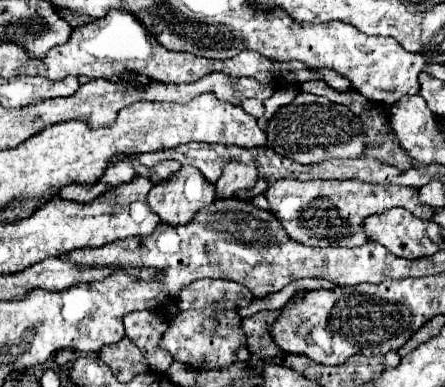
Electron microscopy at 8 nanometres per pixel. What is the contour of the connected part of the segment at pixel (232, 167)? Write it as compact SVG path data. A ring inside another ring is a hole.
M230 160L224 164L222 176L216 180L216 198L232 198L242 190L252 190L258 180L258 170L252 168L252 164L240 164L236 160Z

